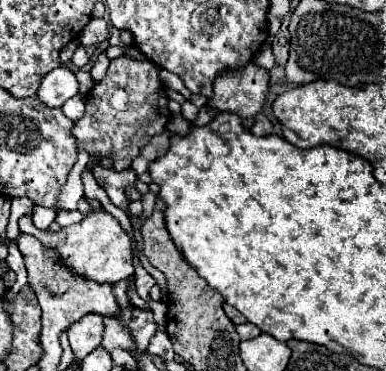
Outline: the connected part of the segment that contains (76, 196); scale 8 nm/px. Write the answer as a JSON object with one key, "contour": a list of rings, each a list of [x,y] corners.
{"contour":[[[79,149],[79,159],[77,159],[77,165],[71,169],[69,173],[69,181],[67,185],[63,187],[61,191],[61,207],[59,209],[67,209],[67,211],[73,211],[77,209],[77,203],[79,199],[83,197],[83,181],[81,181],[81,173],[87,169],[89,165],[89,155],[87,151]]]}

